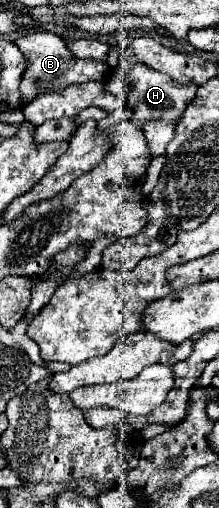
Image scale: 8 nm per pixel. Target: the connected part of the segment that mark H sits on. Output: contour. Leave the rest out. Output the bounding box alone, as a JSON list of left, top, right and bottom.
[127,63,197,127]

